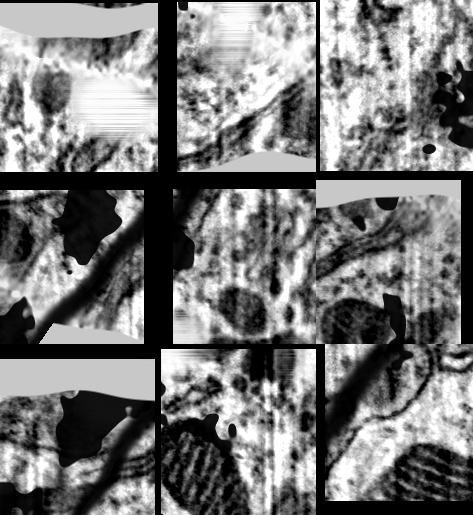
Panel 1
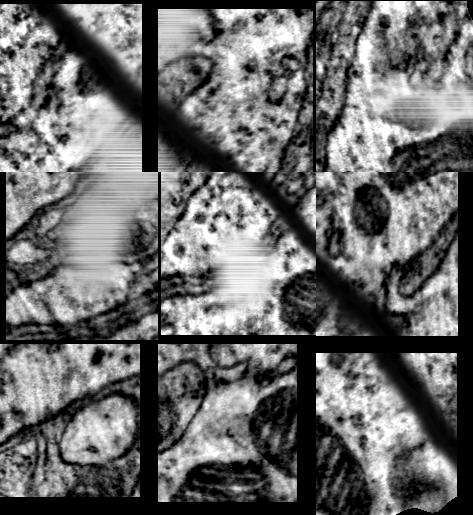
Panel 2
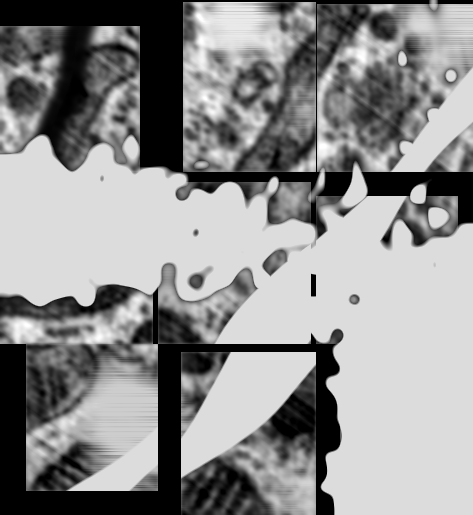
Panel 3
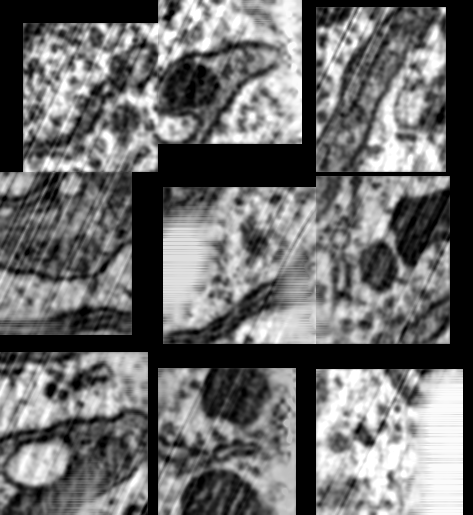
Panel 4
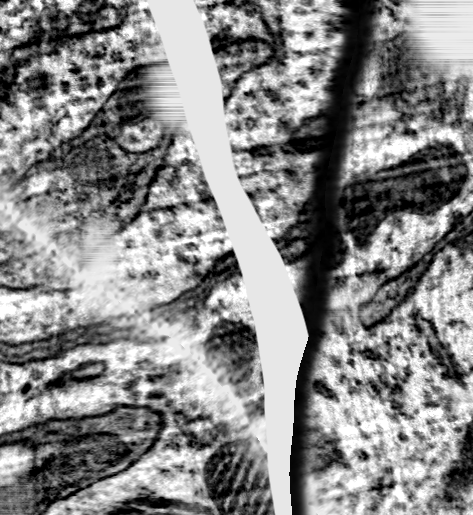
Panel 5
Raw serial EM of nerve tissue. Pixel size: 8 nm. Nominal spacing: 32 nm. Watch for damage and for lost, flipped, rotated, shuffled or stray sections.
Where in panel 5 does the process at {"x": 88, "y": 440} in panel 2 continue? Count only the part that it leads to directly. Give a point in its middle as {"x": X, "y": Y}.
{"x": 1, "y": 467}

